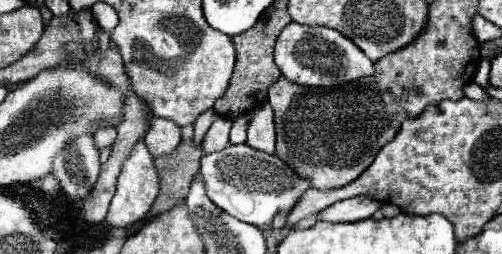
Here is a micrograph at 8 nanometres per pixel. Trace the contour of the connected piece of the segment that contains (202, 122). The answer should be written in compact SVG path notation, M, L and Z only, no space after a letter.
M212 108L201 114L196 119L196 121L193 124L193 128L194 128L193 141L196 144L200 144L202 142L206 132L212 125L212 122L214 122L216 115L217 114L215 110Z

